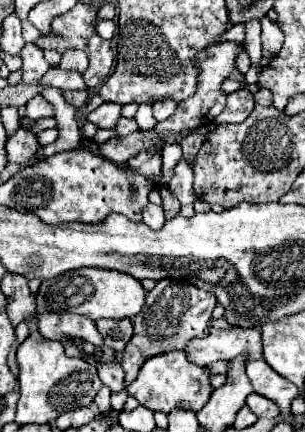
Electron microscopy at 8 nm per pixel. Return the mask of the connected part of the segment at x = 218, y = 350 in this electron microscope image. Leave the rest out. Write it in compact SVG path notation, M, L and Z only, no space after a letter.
M212 327L208 337L192 339L186 347L188 359L200 367L206 367L214 361L232 361L240 355L246 359L260 359L262 357L262 343L258 329L244 329L244 327L230 327L230 329L216 329Z

